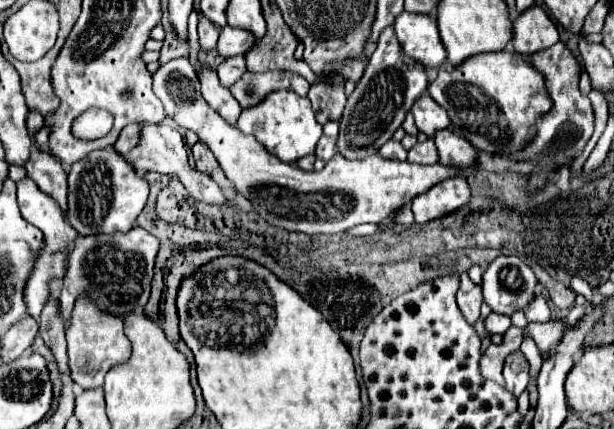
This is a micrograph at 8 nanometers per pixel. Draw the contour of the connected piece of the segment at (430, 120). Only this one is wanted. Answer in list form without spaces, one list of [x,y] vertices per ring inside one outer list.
[[[426,93],[414,101],[410,111],[416,119],[418,131],[426,133],[428,137],[432,137],[438,129],[446,129],[450,125],[450,119],[448,119],[446,111],[438,103],[434,103],[434,99]]]

